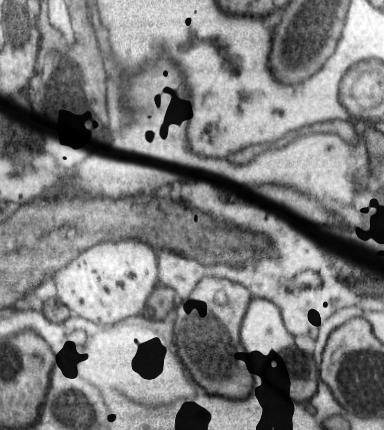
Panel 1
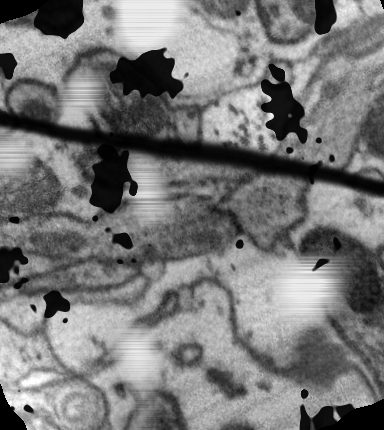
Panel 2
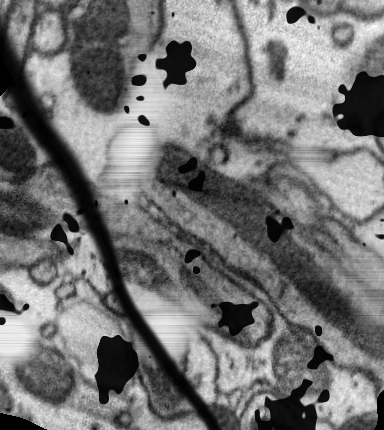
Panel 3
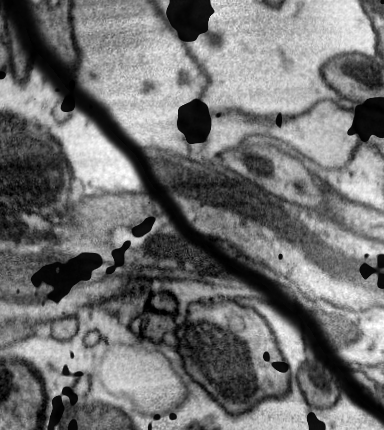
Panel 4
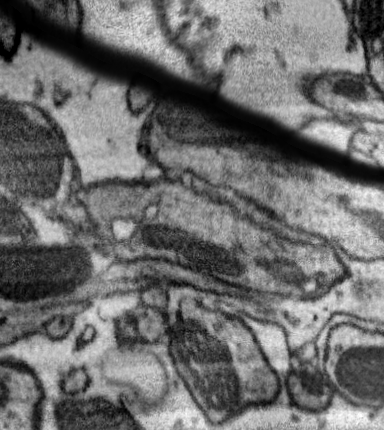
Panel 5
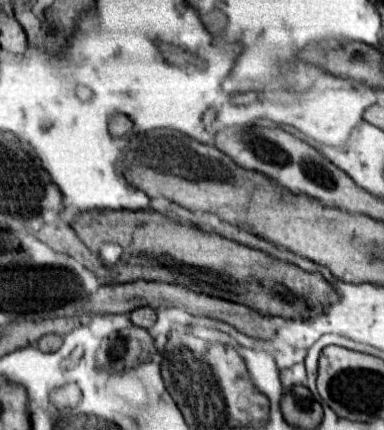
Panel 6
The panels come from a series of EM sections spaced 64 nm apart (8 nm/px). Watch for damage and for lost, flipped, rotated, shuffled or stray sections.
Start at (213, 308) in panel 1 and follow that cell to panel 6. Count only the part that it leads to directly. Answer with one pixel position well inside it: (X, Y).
(209, 381)

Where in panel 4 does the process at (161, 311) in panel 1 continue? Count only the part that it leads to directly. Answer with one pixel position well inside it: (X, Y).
(150, 325)

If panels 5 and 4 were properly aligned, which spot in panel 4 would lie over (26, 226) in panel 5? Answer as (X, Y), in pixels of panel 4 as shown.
(31, 233)

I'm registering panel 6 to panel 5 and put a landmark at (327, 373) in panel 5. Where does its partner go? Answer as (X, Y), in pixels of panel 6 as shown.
(318, 391)

